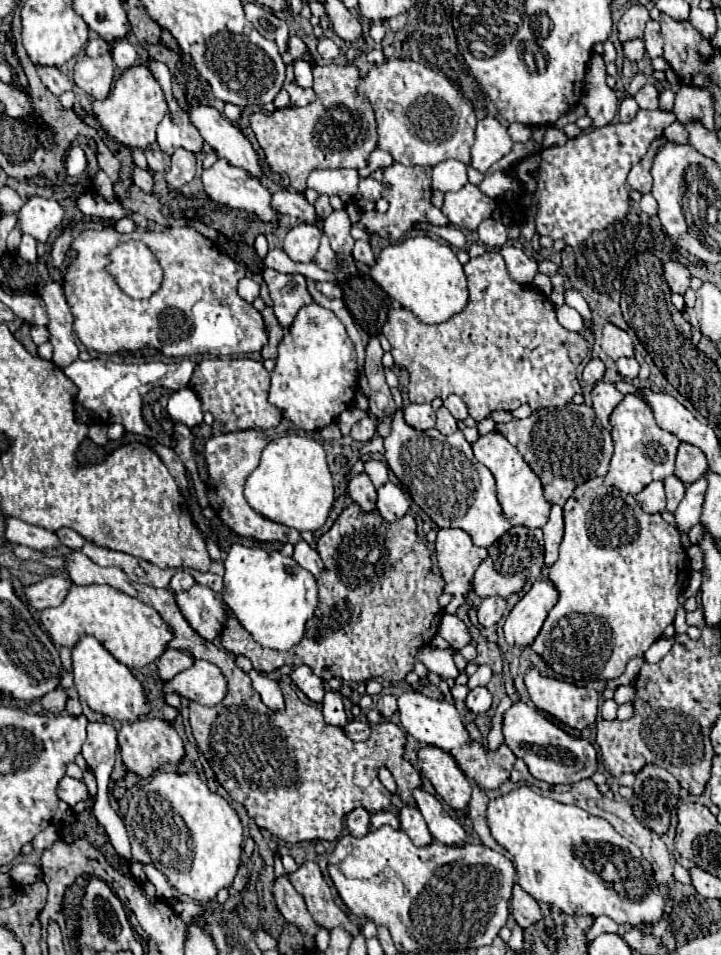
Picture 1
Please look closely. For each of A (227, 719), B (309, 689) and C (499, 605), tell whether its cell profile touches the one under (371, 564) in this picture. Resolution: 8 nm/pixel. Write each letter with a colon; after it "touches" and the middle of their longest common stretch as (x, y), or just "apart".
A: touches (225, 649)
B: touches (311, 670)
C: apart

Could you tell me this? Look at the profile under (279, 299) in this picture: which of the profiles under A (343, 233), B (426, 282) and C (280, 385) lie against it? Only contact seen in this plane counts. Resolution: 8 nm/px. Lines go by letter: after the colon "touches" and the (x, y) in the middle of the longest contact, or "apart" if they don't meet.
A: apart
B: touches (284, 272)
C: touches (296, 313)

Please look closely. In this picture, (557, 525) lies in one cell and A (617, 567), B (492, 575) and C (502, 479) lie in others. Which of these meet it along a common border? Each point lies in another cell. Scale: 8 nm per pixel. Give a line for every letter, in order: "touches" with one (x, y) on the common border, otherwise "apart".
A: touches (562, 538)
B: touches (543, 546)
C: touches (548, 516)

